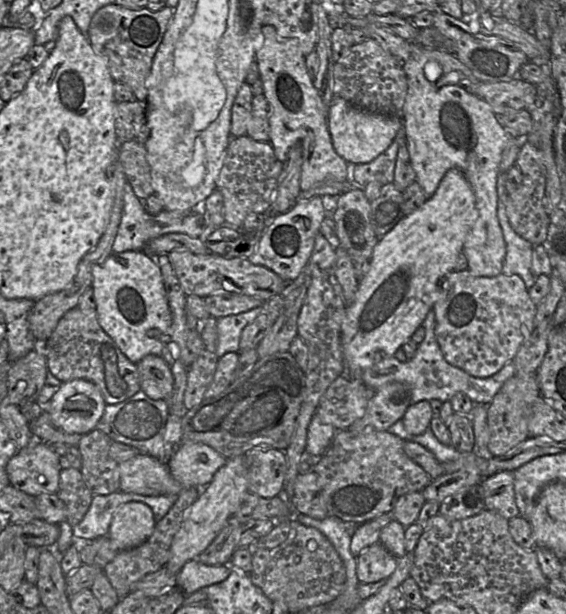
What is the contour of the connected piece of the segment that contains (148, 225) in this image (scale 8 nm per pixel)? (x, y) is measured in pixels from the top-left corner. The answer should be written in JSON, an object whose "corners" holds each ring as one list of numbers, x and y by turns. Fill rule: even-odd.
{"corners":[[127,181,124,187,124,209,119,229,115,237,112,254,125,251,143,251,146,244,154,238,169,234,183,233,193,238,199,238,204,230,203,204,192,208,191,212,180,212,163,209,157,215,147,213,141,200,135,195,132,186]]}

